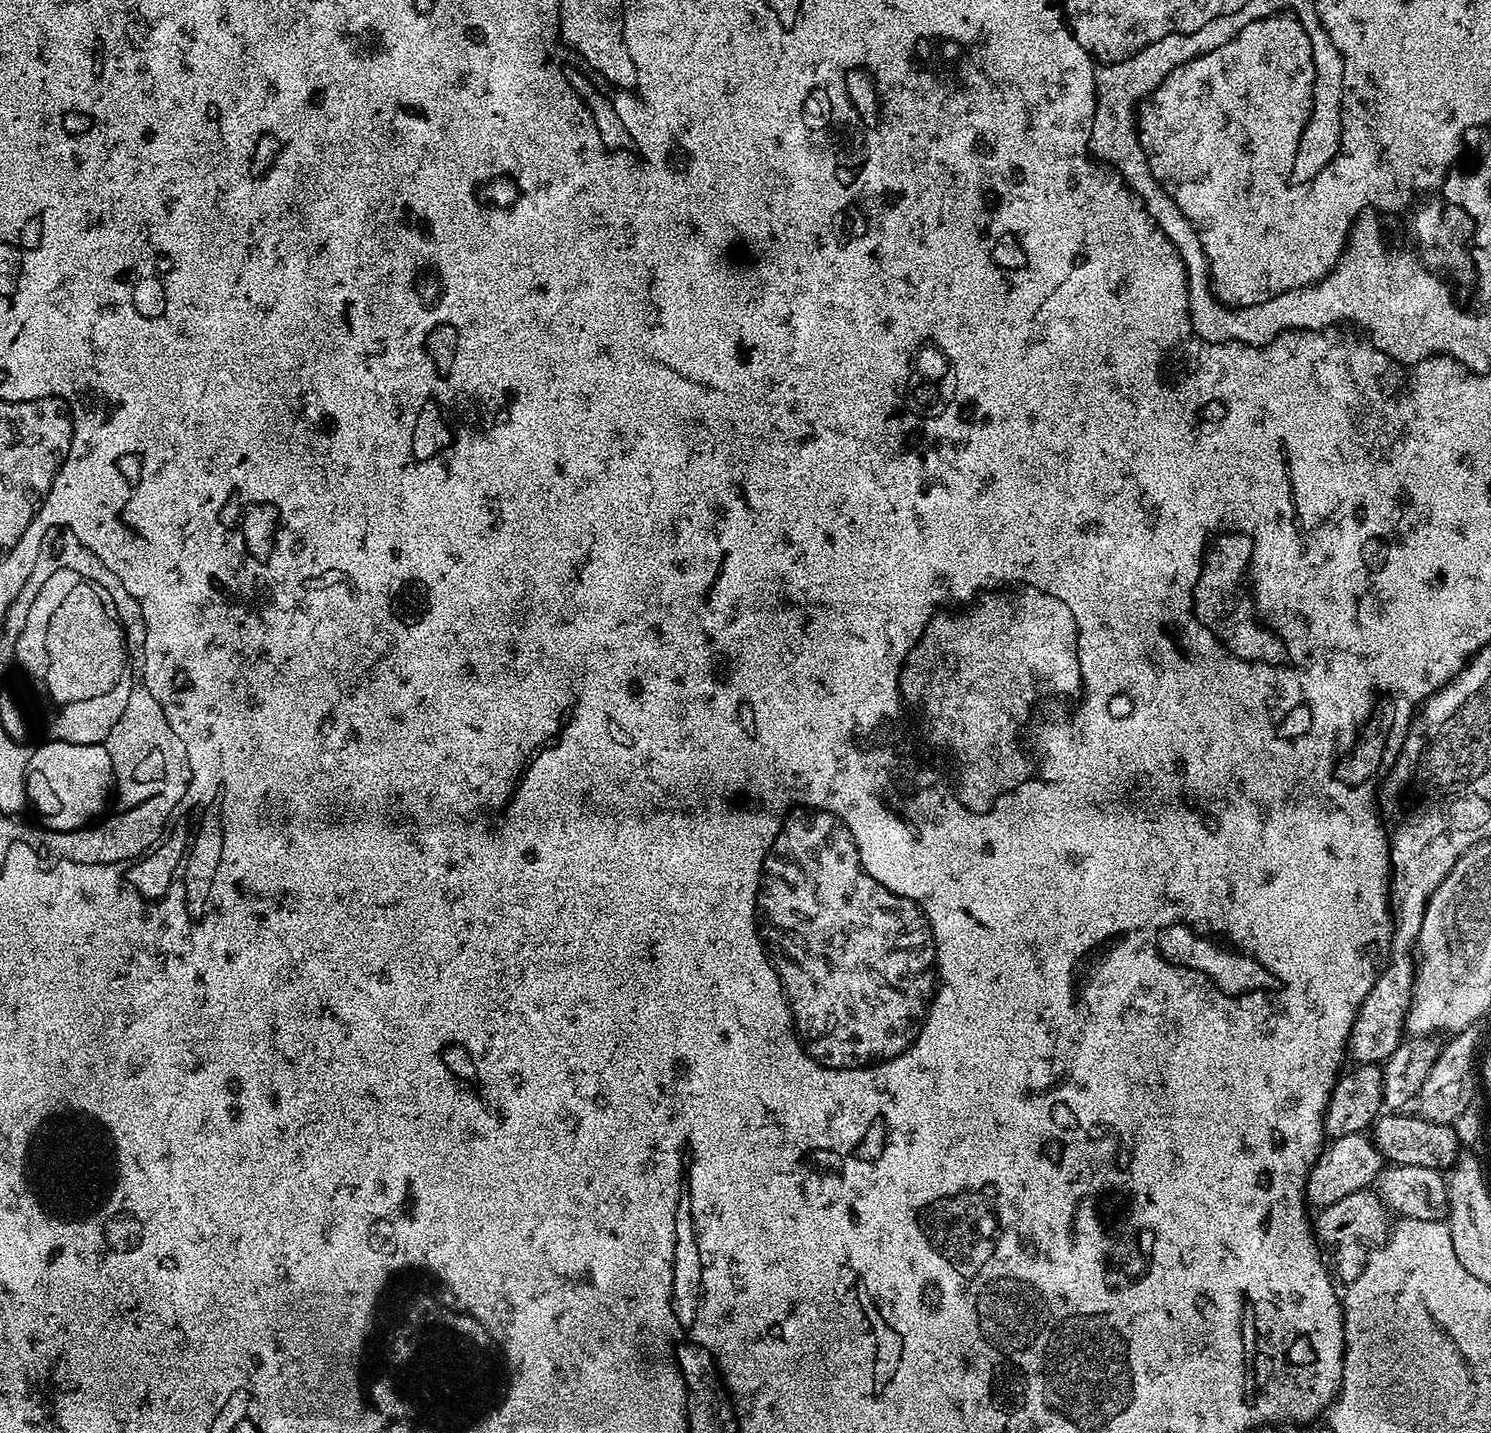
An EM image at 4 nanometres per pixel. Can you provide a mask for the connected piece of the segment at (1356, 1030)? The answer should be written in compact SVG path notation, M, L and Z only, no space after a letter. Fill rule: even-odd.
M1406 954L1397 955L1380 974L1375 977L1370 994L1363 1000L1349 1040L1349 1055L1358 1064L1383 1063L1396 1052L1403 1041L1408 1010L1411 1004L1411 986L1415 983L1415 963Z

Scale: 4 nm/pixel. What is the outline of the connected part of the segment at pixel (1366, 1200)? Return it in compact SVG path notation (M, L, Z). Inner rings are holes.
M1372 1190L1349 1194L1346 1198L1334 1202L1333 1205L1321 1207L1315 1213L1314 1231L1317 1241L1326 1249L1331 1267L1334 1269L1335 1279L1341 1285L1350 1285L1360 1277L1373 1251L1387 1242L1393 1223L1389 1208ZM1330 1255L1332 1255L1332 1260Z

